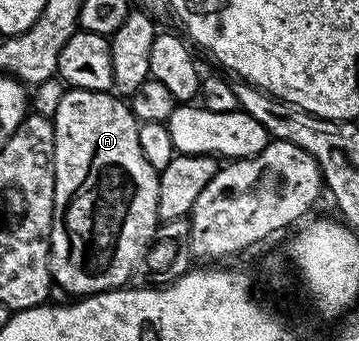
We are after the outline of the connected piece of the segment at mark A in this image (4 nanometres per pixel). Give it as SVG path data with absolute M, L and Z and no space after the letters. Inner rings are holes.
M73 88L67 89L66 95L60 100L60 105L56 107L56 116L52 121L54 124L54 219L50 233L50 277L53 285L57 289L59 286L60 289L74 294L70 296L105 294L107 290L125 287L129 283L126 281L133 276L134 269L137 266L139 269L140 263L145 259L146 250L154 241L160 225L158 217L159 171L154 170L152 164L144 160L144 152L140 152L140 136L138 135L140 123L121 97L104 90L76 90Z

